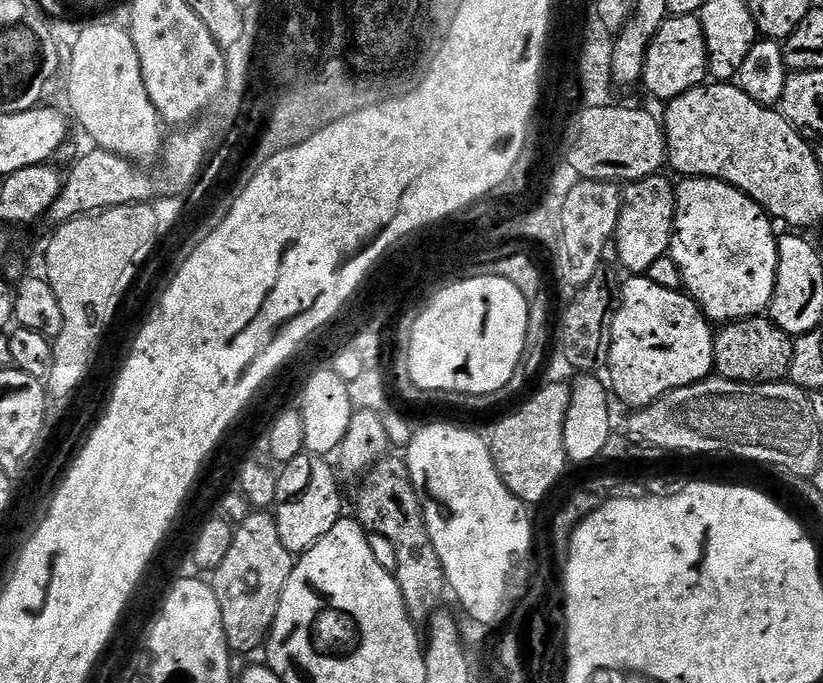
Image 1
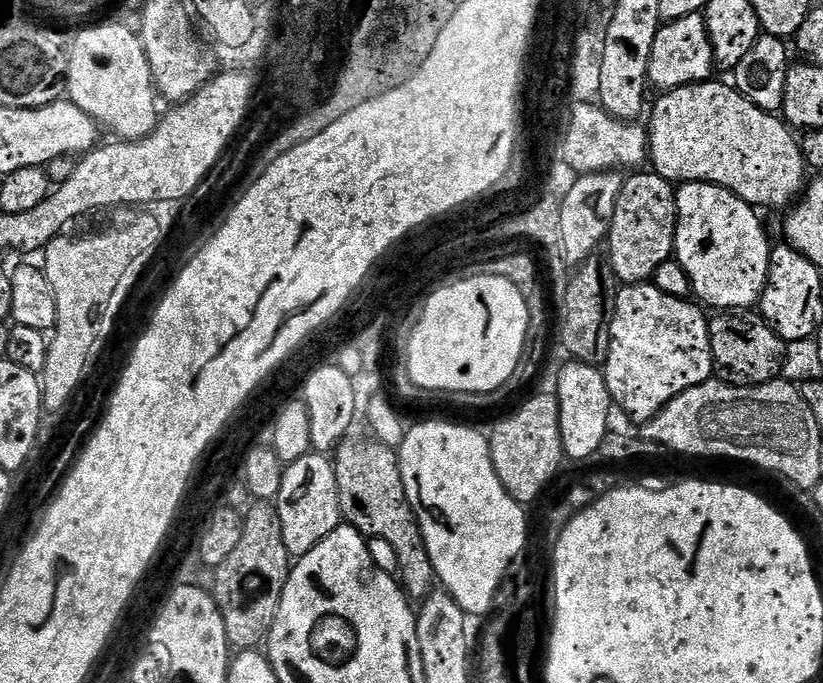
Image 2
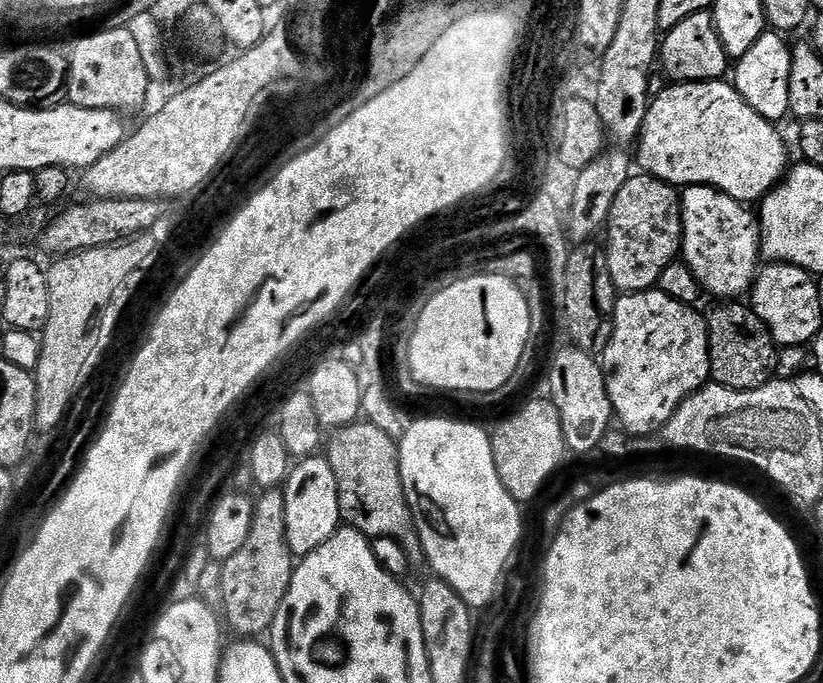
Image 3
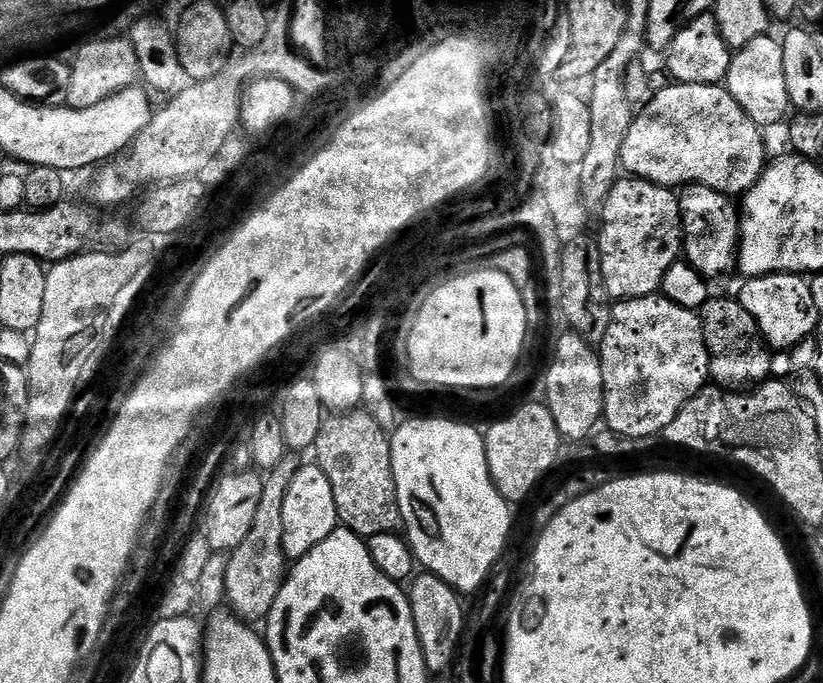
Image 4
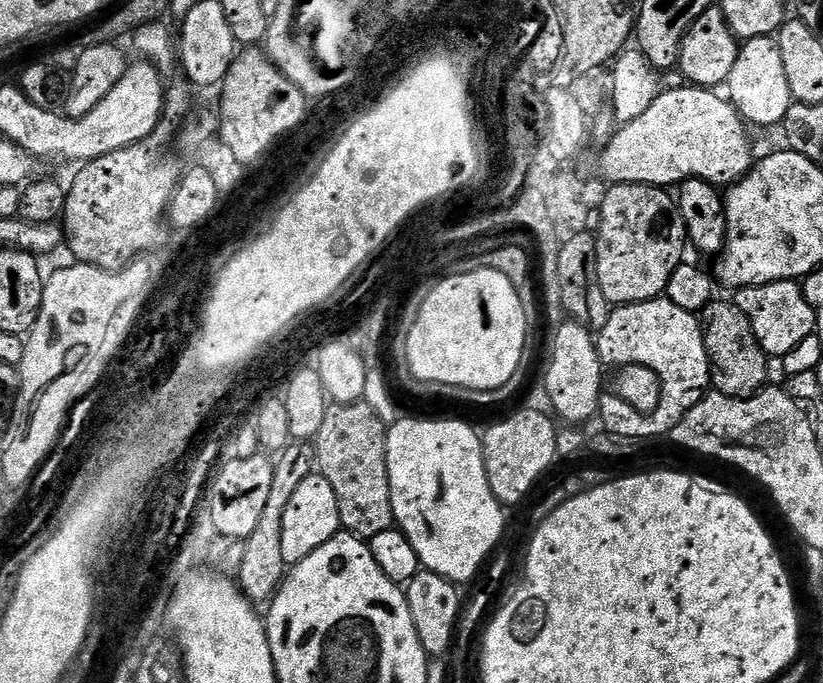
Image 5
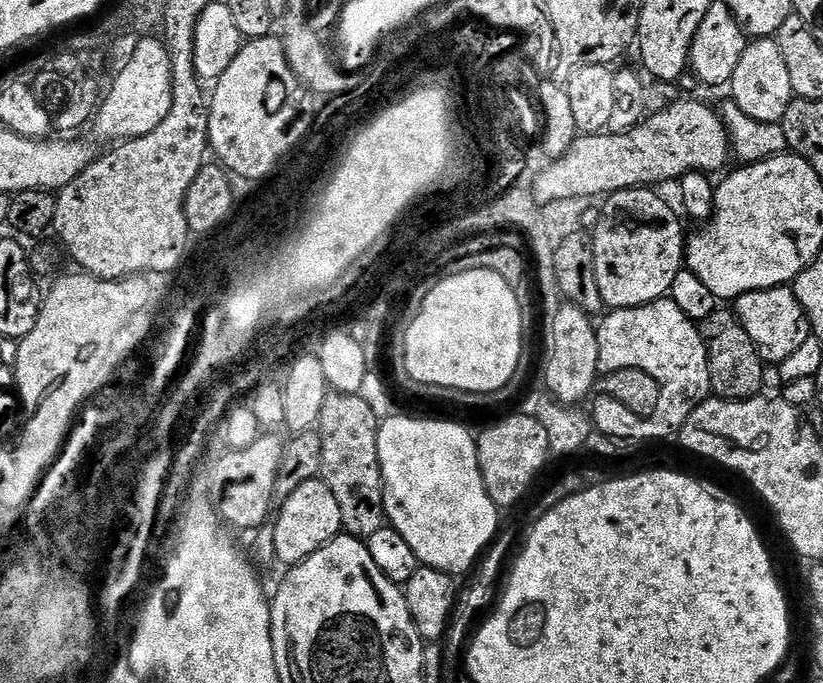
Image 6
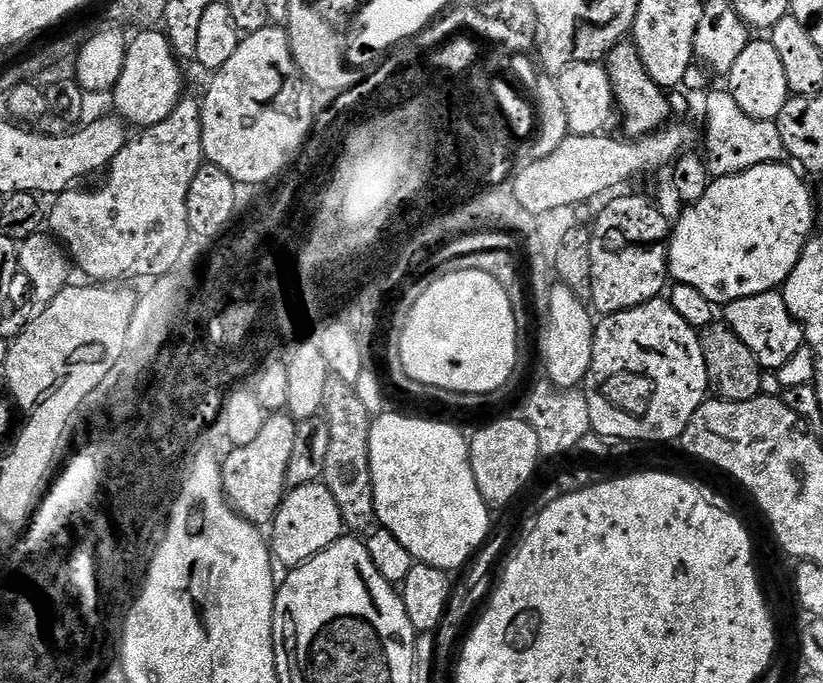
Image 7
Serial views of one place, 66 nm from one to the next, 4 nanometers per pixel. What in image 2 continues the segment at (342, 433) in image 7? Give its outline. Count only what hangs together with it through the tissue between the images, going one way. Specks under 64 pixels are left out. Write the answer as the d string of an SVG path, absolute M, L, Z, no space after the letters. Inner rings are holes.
M368 438L368 441L352 439L341 440L334 449L343 523L349 524L351 528L357 528L366 538L382 538L382 542L390 542L390 546L394 546L394 554L398 554L399 583L406 589L409 597L423 598L433 591L436 571L430 562L430 554L426 550L426 542L422 538L422 530L418 526L414 510L406 498L406 486L402 486L402 470L397 449L388 448L372 438Z

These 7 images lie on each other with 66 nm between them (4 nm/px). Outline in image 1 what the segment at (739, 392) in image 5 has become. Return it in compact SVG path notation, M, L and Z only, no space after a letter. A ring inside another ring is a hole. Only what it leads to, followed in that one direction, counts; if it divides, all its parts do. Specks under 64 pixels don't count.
M767 315L751 316L745 320L725 323L712 341L712 362L719 379L739 384L775 384L783 381L790 370L794 354L793 337L774 323Z

